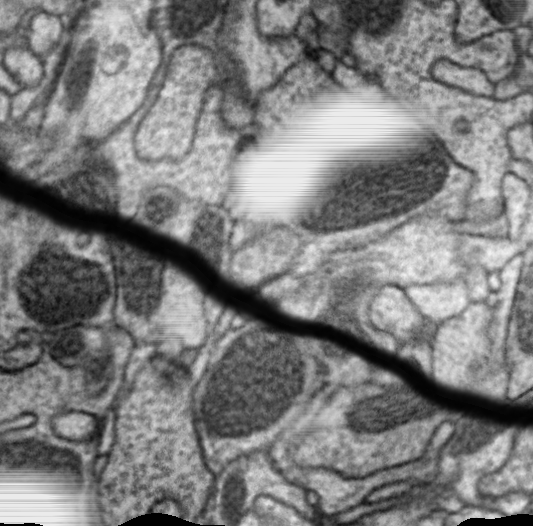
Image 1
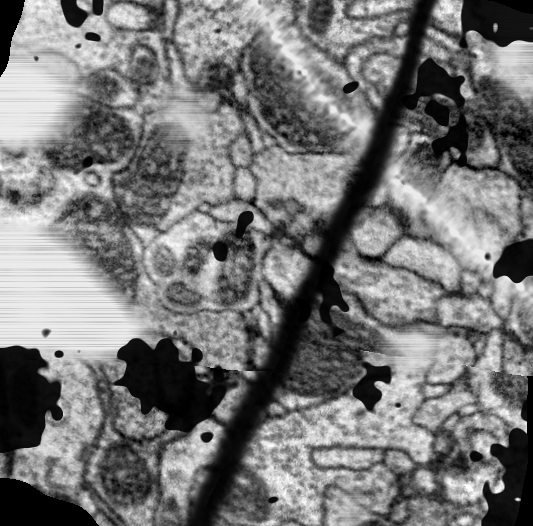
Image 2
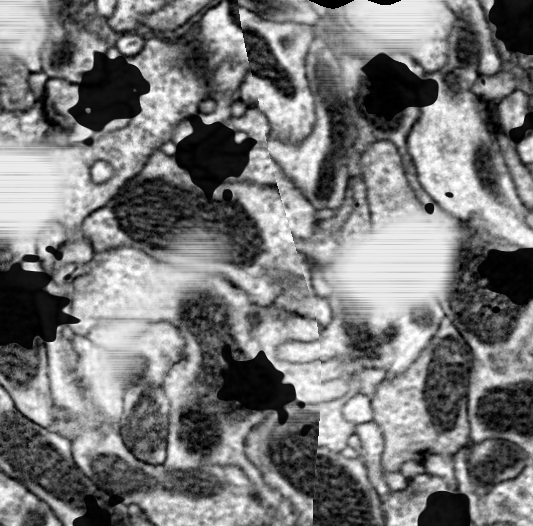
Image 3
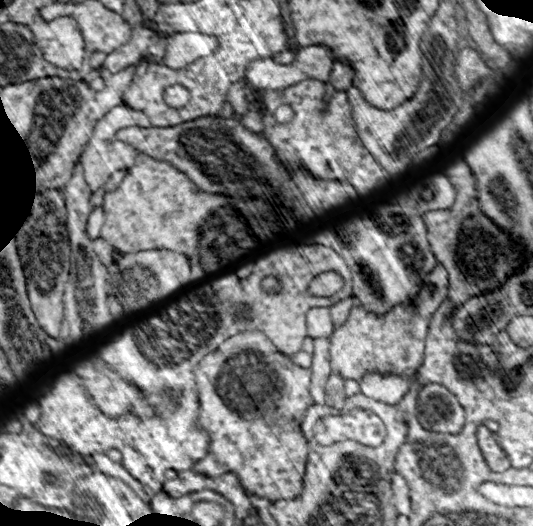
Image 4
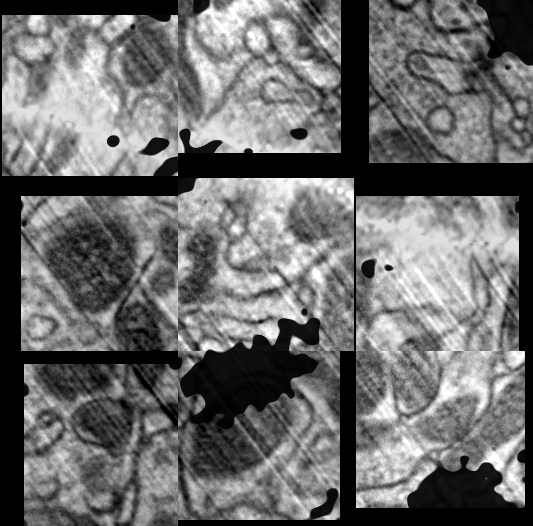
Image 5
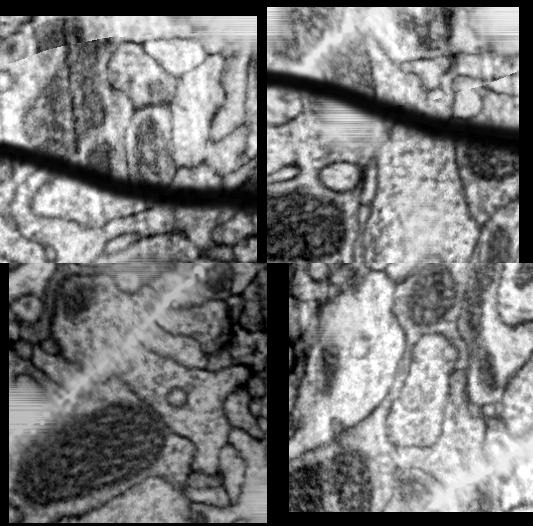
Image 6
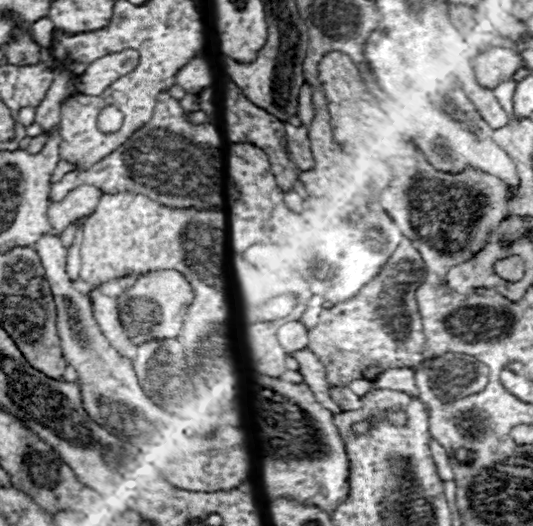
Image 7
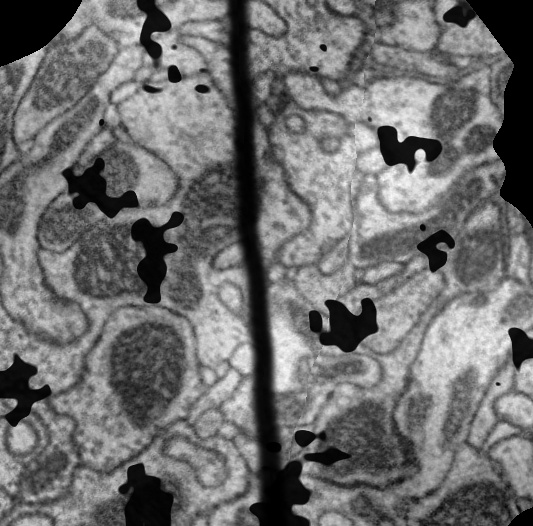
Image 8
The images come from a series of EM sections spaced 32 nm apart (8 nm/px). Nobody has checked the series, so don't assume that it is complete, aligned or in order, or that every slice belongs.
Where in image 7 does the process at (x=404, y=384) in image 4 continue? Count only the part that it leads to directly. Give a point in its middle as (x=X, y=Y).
(x=399, y=379)

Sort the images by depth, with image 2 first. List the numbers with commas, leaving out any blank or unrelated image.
2, 1, 6, 3, 5, 7, 8, 4

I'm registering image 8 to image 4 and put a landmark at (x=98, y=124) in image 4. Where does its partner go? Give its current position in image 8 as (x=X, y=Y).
(x=188, y=22)

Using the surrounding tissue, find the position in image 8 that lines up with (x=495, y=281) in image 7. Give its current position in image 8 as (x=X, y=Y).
(x=314, y=518)

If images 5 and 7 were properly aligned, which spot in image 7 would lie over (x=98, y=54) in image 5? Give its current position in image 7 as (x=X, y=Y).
(x=387, y=3)

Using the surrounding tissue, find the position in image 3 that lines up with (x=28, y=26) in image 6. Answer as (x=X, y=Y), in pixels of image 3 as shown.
(x=236, y=298)

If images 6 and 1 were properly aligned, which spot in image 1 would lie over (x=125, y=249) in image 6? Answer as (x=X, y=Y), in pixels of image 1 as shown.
(x=388, y=497)

